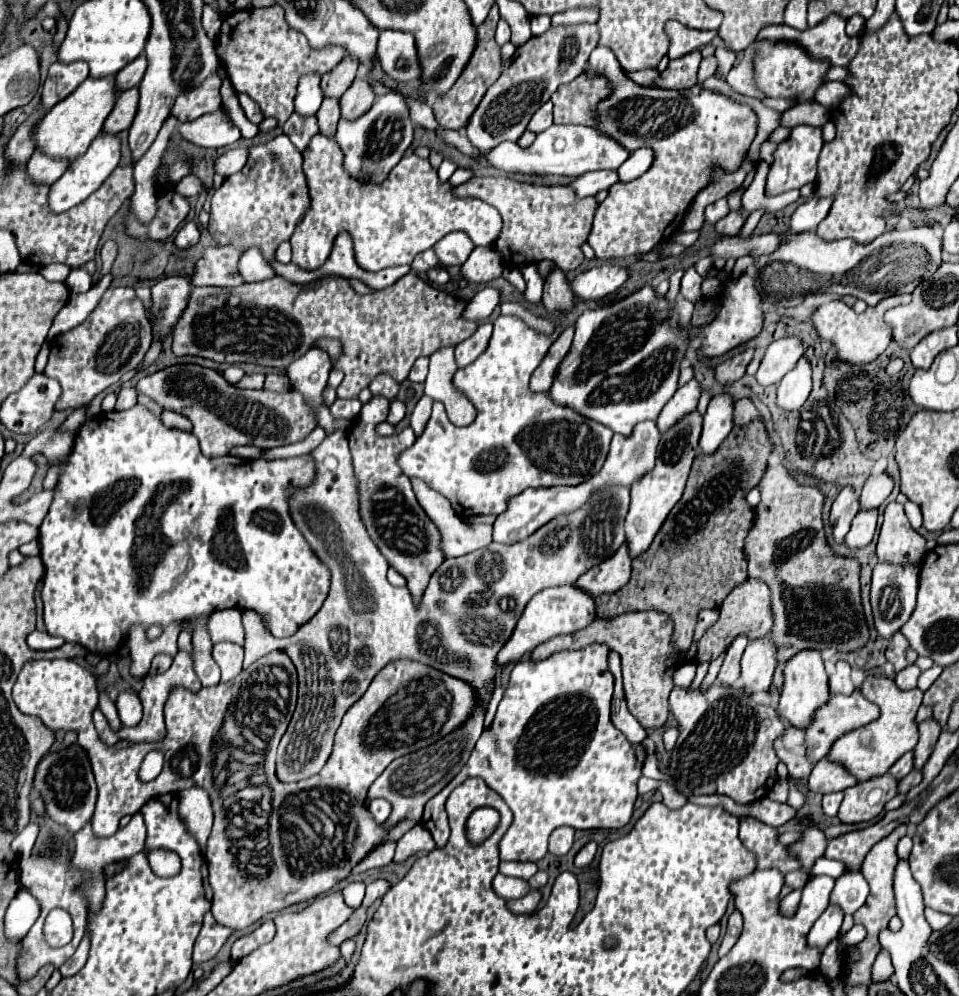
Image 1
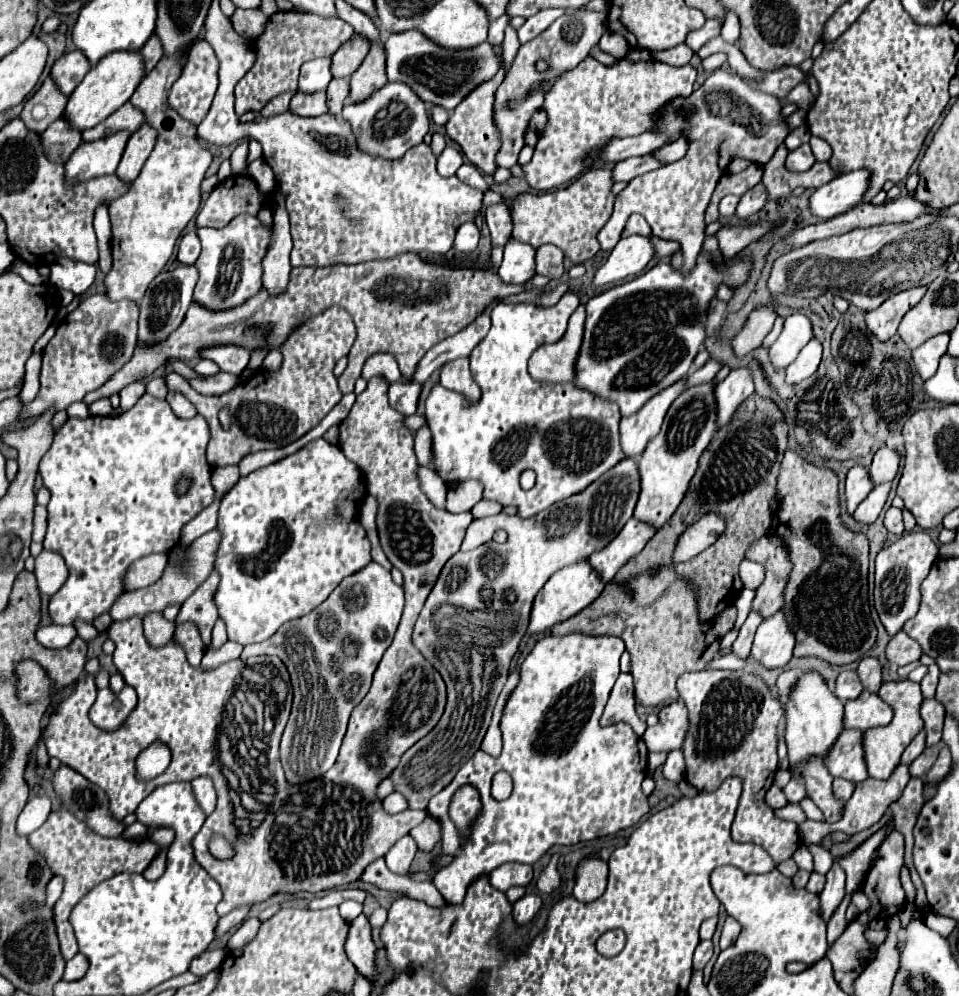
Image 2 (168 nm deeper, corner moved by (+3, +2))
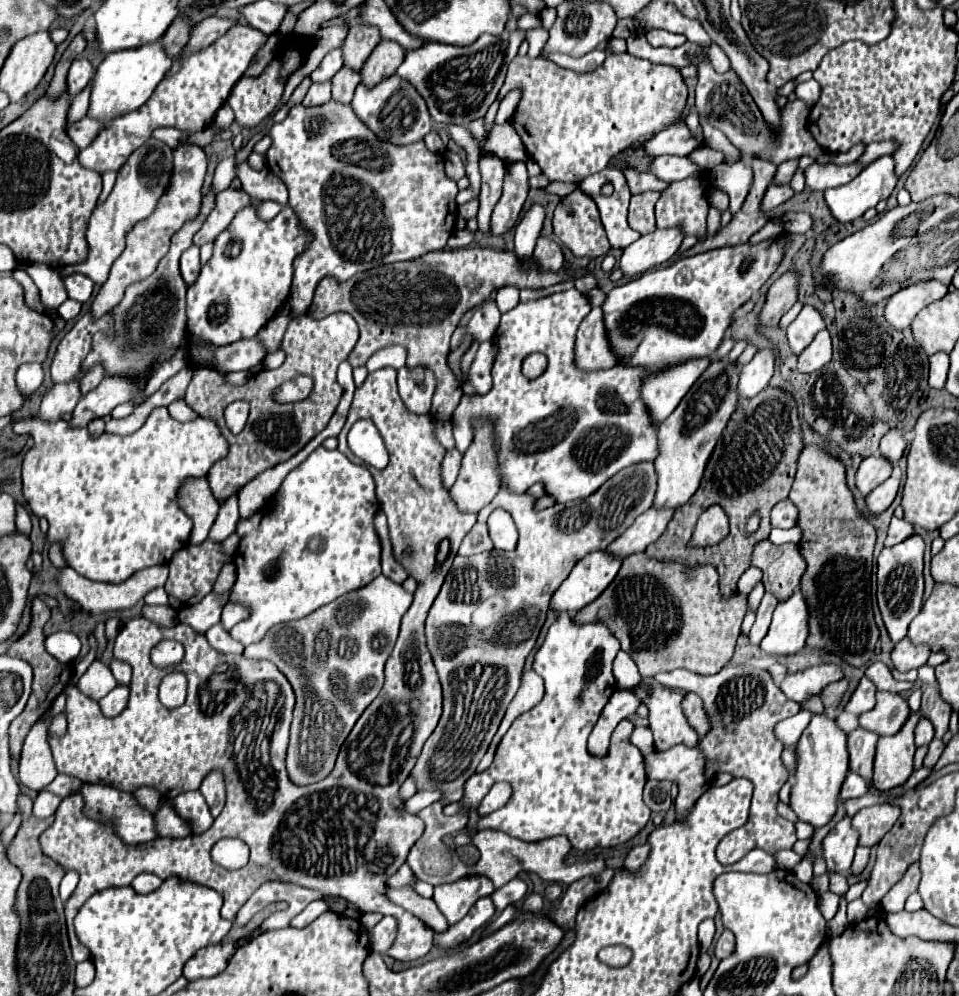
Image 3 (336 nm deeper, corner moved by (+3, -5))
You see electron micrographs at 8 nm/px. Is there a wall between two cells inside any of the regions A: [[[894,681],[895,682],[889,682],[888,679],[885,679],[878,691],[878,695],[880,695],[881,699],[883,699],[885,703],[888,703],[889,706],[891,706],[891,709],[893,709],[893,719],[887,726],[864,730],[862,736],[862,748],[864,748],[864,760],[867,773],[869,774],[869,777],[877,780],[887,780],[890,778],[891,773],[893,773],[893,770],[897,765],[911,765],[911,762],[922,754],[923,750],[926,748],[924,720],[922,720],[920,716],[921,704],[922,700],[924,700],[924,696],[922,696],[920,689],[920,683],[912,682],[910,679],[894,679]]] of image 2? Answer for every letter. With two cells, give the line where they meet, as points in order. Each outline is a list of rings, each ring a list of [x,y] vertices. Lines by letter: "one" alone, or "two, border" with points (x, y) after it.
A: two, border (923, 731), (919, 731), (904, 748), (899, 759), (900, 763)

